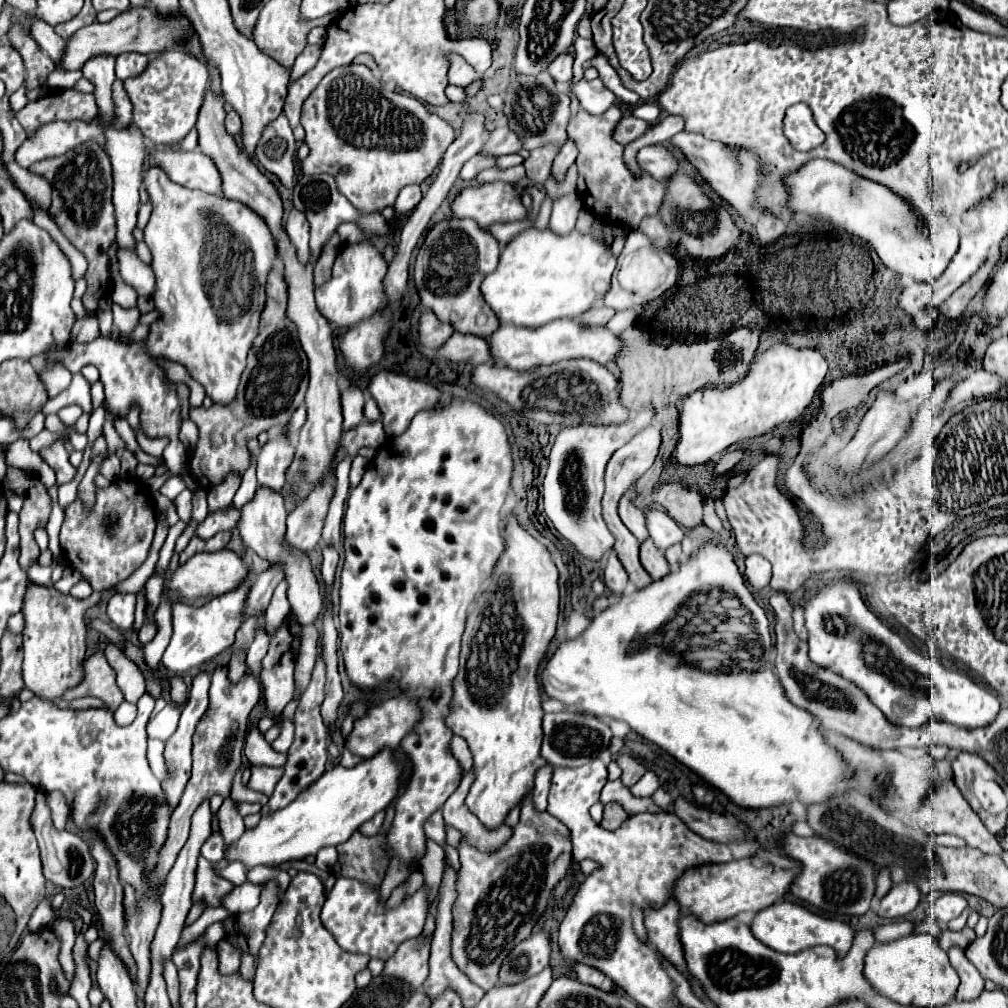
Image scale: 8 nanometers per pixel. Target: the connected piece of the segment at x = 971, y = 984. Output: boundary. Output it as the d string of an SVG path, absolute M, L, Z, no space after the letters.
M951 946L947 956L949 956L951 966L961 976L961 986L959 986L959 990L955 994L955 1000L975 1000L975 998L979 998L981 992L983 992L985 980L981 978L977 968L967 960L967 956L963 954L963 948Z

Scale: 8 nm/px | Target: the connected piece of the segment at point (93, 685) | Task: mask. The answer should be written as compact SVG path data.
M103 652L89 656L83 668L85 668L85 680L73 690L69 690L65 694L65 700L93 696L93 698L103 700L107 708L117 710L117 706L123 702L123 694L115 682L115 670L109 666Z

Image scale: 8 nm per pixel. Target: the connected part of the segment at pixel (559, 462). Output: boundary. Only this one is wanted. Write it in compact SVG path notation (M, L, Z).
M633 418L621 426L573 426L563 428L555 438L549 470L543 480L543 500L545 514L557 528L557 532L567 538L585 558L599 560L613 550L613 534L607 530L601 516L601 496L603 496L603 472L617 448L627 444L641 428L647 424L641 418Z

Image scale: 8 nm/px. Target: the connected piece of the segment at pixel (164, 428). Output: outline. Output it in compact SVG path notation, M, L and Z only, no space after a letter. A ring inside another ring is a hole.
M147 168L145 188L153 202L153 212L145 226L145 244L153 254L151 268L155 272L155 292L151 298L155 302L159 318L149 326L149 334L141 342L121 344L99 336L89 344L73 342L67 350L55 354L55 358L63 360L65 366L71 368L71 372L85 364L95 364L101 372L101 382L105 386L105 410L111 412L113 418L127 418L129 408L135 404L139 408L141 430L147 434L147 438L169 438L163 458L169 472L177 476L181 474L186 460L186 449L178 438L181 406L177 396L177 384L171 382L165 368L159 366L159 358L185 366L189 376L205 388L207 396L215 404L227 406L235 402L241 374L247 366L247 354L255 338L259 336L259 318L267 302L267 274L271 272L273 262L279 254L267 222L263 222L259 214L255 214L249 206L243 206L241 202L205 194L201 190L183 188L171 182L167 174L159 168Z

